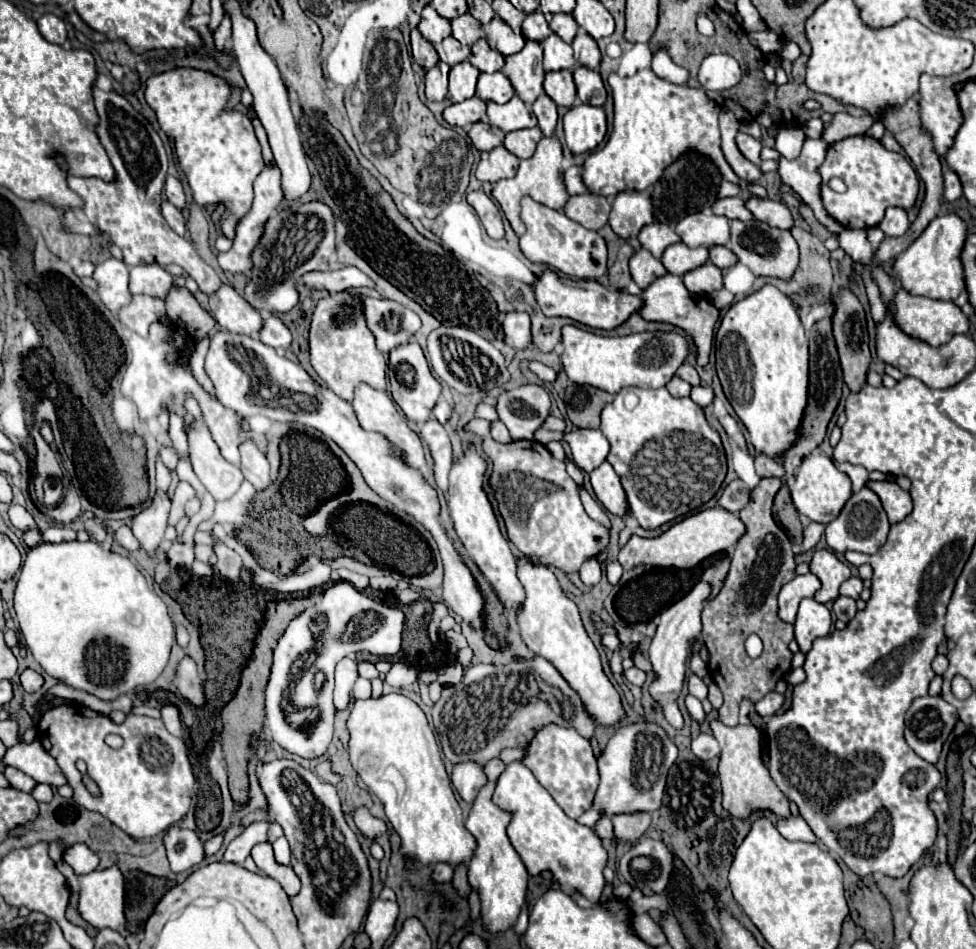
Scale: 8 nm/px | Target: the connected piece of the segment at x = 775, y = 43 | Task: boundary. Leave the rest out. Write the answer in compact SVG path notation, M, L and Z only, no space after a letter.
M764 29L764 31L752 31L752 33L748 33L748 39L764 55L770 55L770 53L774 53L780 47L780 37L776 37L776 33L772 33L768 29Z

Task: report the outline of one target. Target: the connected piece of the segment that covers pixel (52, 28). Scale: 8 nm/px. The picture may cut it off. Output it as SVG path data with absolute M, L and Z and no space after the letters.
M50 13L42 15L42 17L38 19L38 29L40 29L40 33L42 33L50 43L62 45L62 43L66 41L66 25L64 25L64 21L62 21L60 17L56 17L56 15L50 15Z

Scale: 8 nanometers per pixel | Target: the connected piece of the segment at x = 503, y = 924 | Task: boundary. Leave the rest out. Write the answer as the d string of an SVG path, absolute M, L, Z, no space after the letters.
M494 757L484 765L484 775L488 781L480 789L480 793L470 809L470 815L466 819L466 829L476 839L476 849L472 851L472 859L468 865L468 883L480 895L482 917L484 917L484 925L488 931L504 931L510 925L514 925L514 921L520 913L520 907L524 905L524 897L526 897L526 889L528 889L528 871L524 867L524 863L520 861L518 853L512 849L512 843L506 835L506 827L510 825L512 813L500 809L492 801L494 787L504 769L506 769L506 763L500 757Z

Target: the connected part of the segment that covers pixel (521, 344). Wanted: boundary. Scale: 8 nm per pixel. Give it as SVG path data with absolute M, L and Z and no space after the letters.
M508 313L502 321L502 331L506 343L514 349L524 349L532 343L528 313Z

